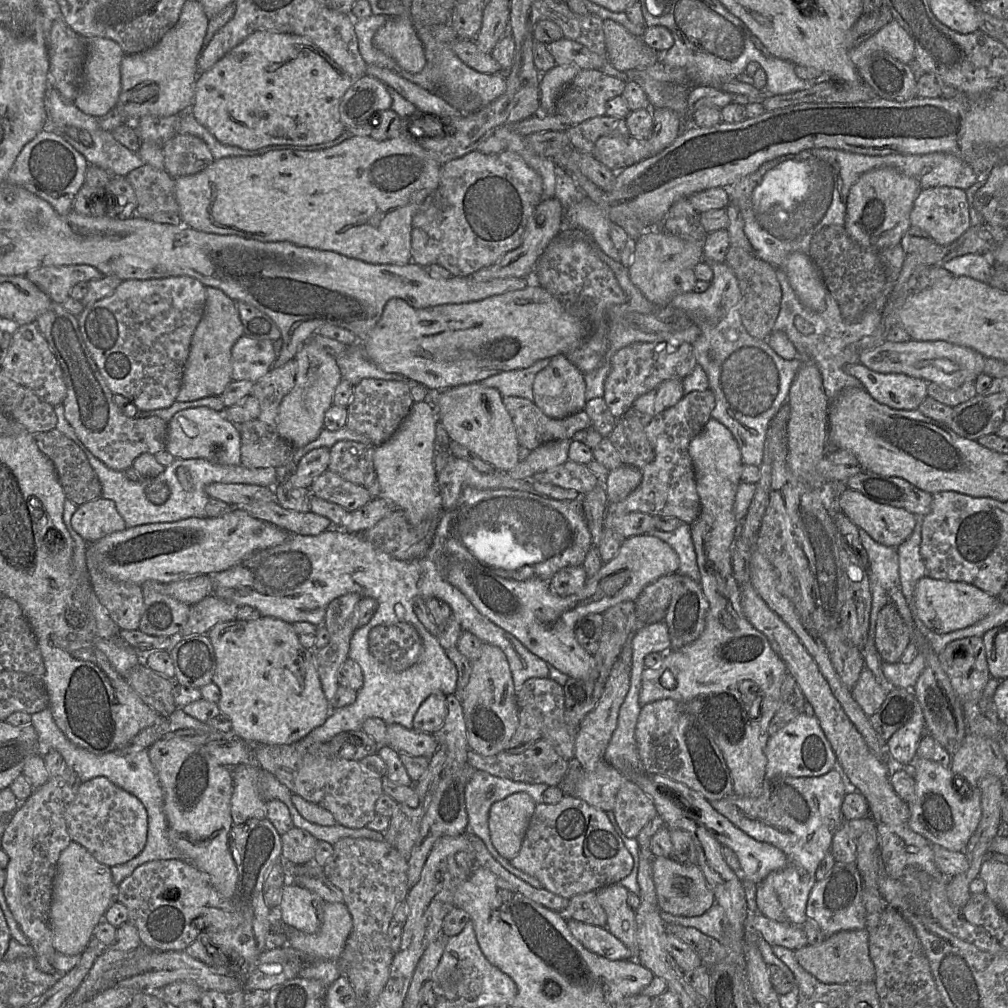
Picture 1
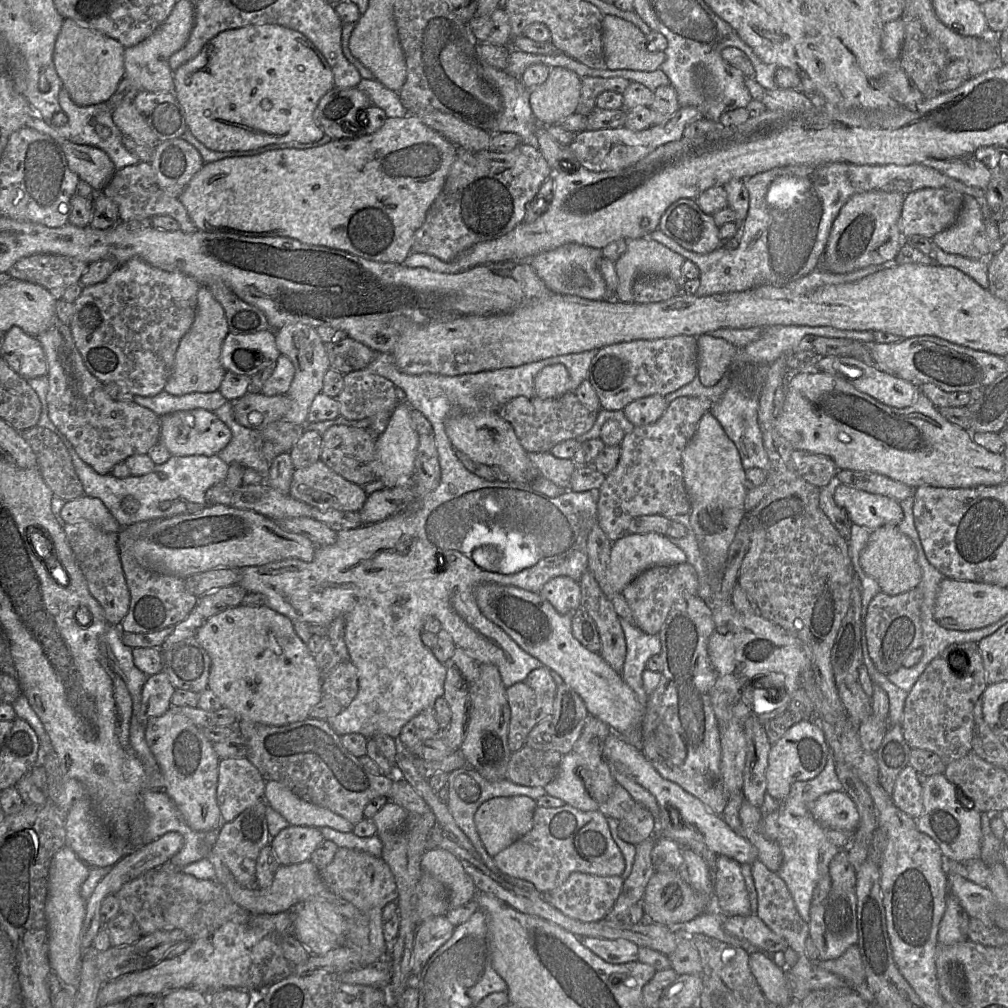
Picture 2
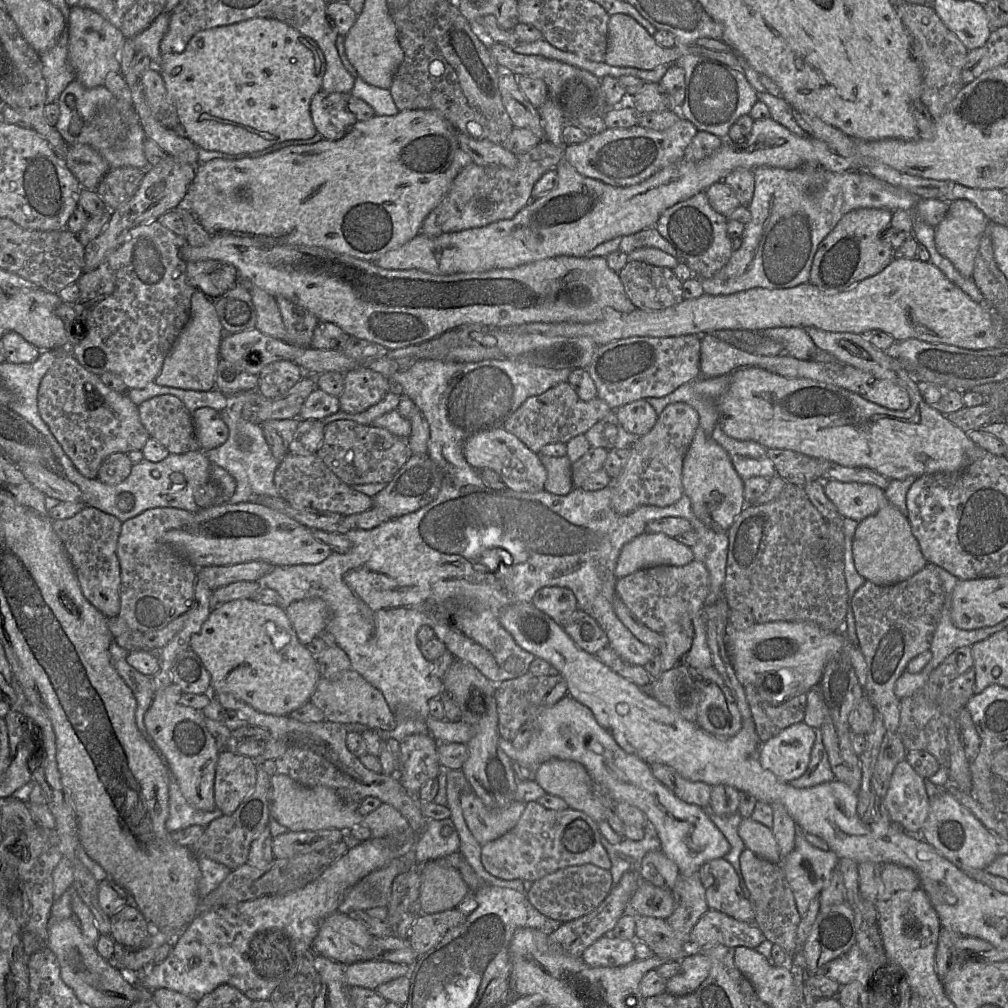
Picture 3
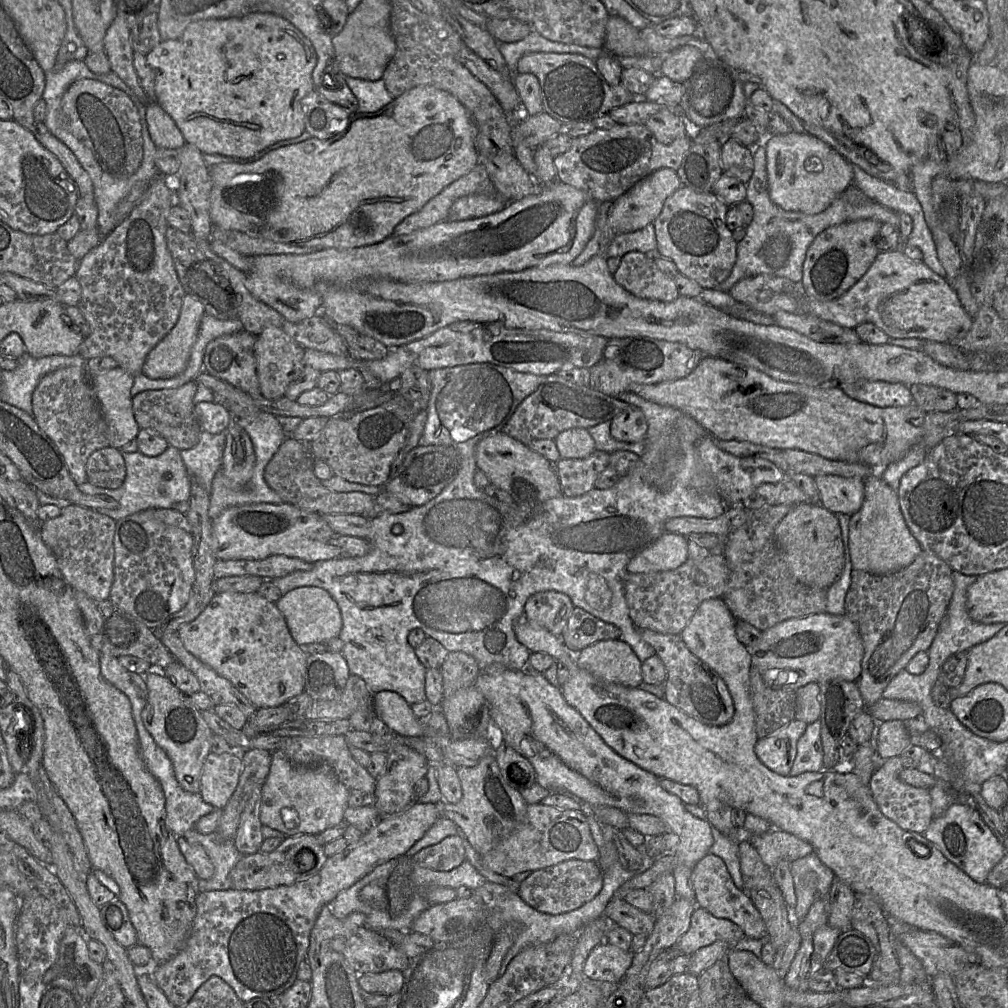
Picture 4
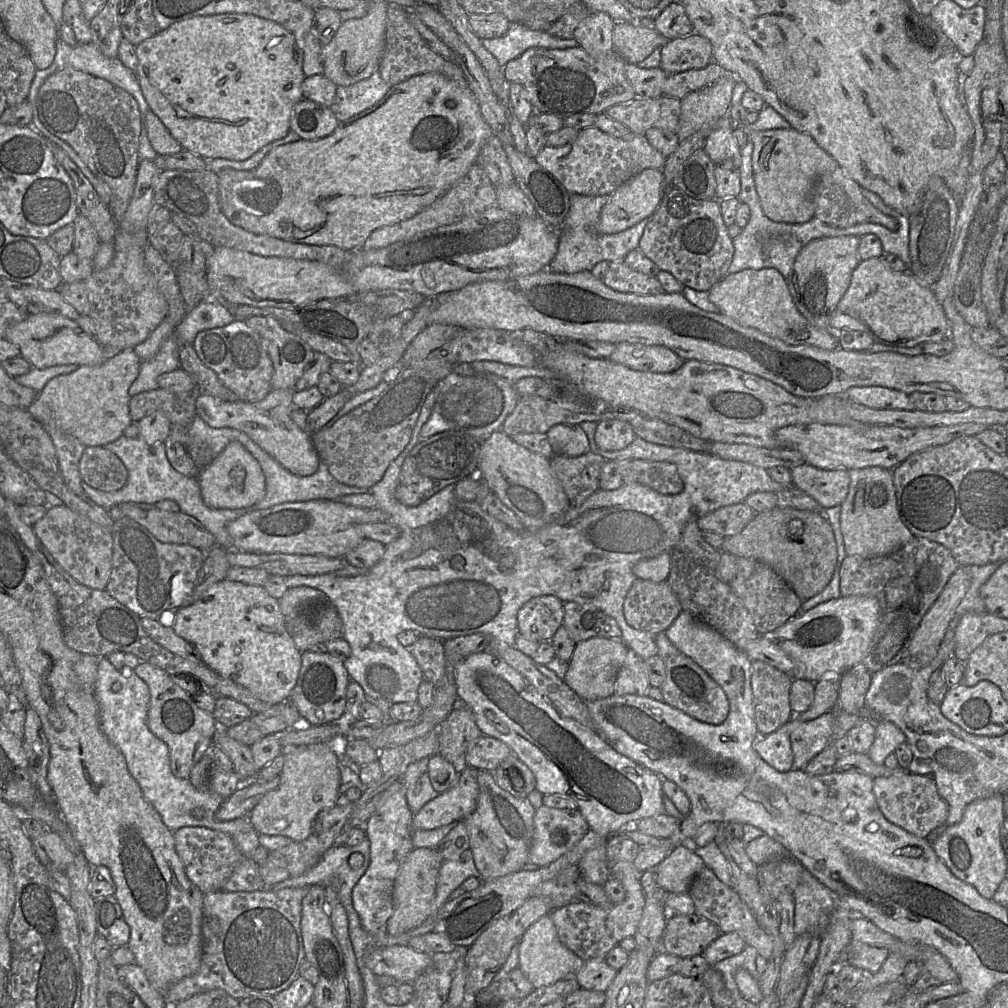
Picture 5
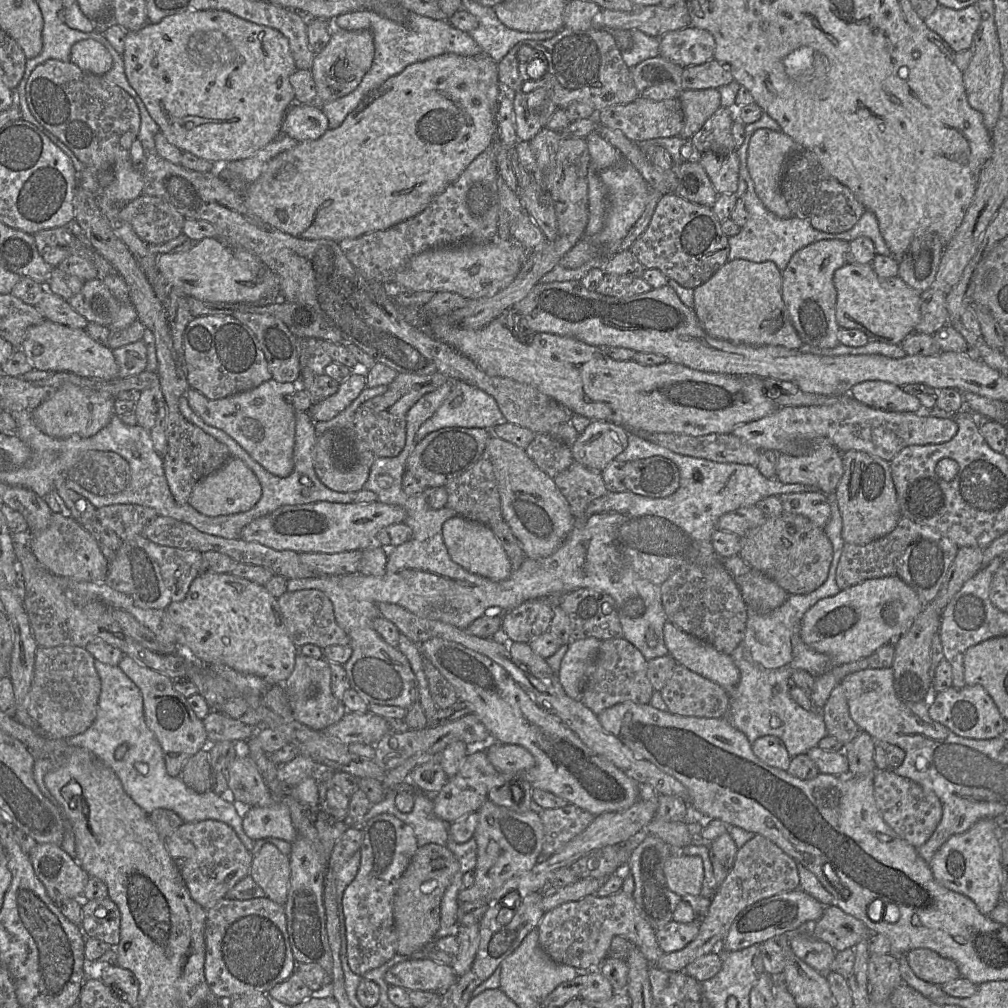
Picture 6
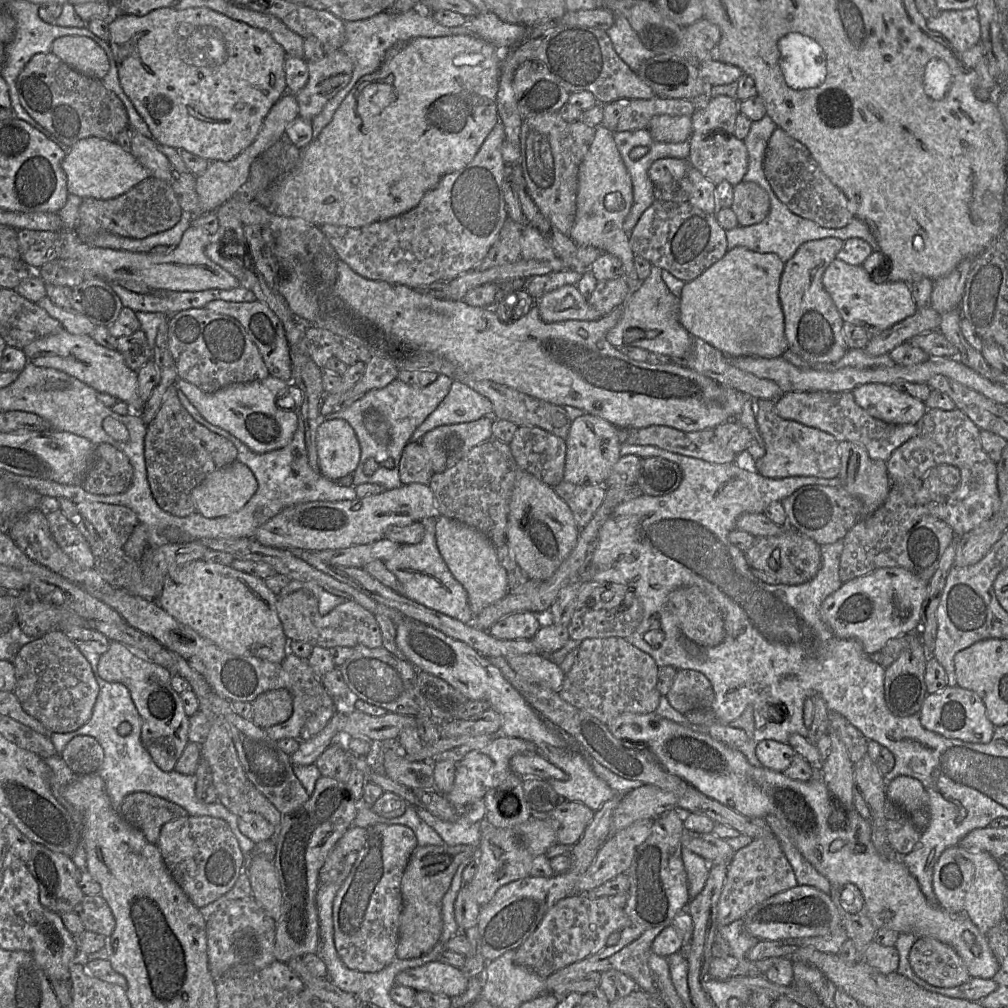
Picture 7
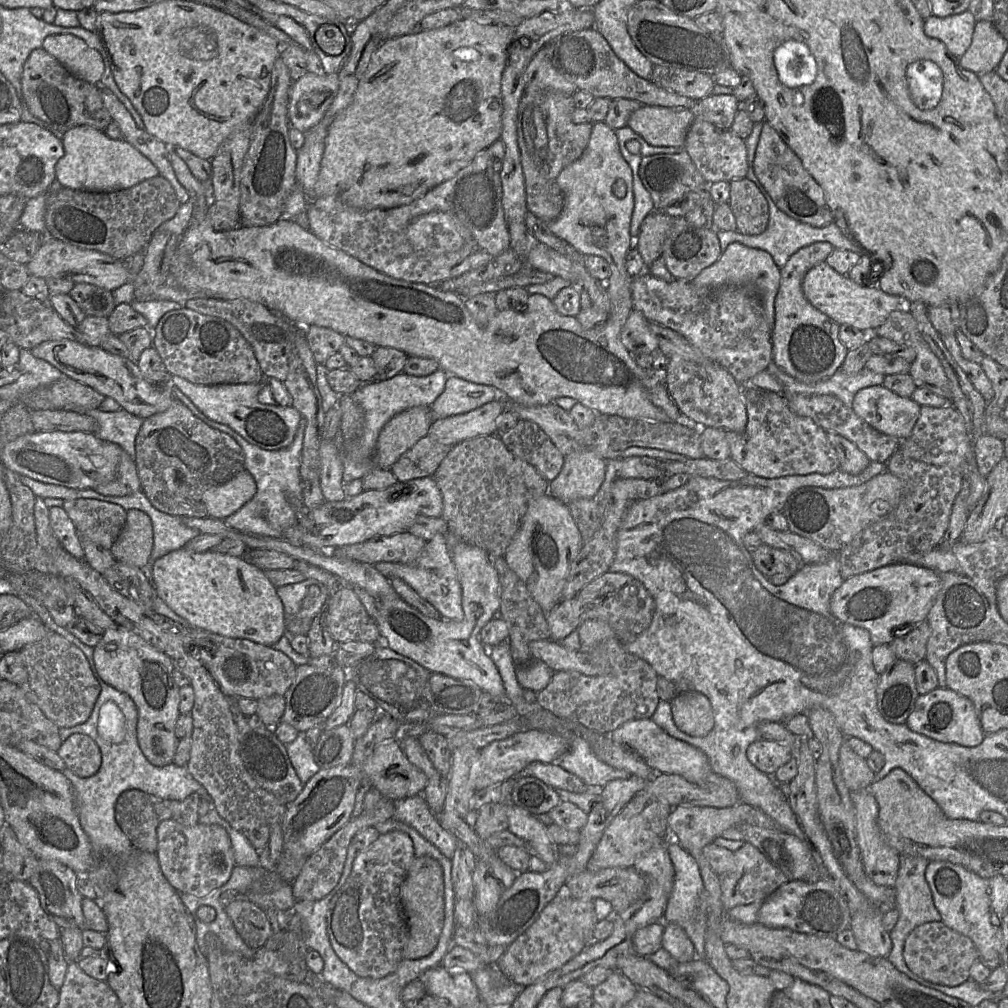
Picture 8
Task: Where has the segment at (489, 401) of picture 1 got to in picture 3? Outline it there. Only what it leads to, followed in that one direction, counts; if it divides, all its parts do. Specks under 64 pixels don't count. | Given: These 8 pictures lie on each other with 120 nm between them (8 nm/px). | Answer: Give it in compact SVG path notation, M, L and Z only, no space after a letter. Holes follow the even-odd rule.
M504 427L478 432L469 437L463 447L466 461L476 470L495 471L507 488L516 492L536 493L544 490L547 471L539 454L531 451L519 438Z

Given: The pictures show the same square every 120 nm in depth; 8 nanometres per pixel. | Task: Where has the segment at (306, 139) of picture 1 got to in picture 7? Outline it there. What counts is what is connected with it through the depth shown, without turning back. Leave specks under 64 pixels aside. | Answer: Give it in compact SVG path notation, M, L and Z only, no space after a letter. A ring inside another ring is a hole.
M194 7L182 10L158 8L144 16L119 14L110 19L109 31L110 40L108 43L116 61L122 89L132 101L137 112L147 123L153 135L153 139L156 140L159 145L183 149L205 158L210 162L229 161L255 141L264 119L272 107L288 91L284 72L284 62L287 55L272 36L264 30L251 27L244 22L232 19L210 8Z

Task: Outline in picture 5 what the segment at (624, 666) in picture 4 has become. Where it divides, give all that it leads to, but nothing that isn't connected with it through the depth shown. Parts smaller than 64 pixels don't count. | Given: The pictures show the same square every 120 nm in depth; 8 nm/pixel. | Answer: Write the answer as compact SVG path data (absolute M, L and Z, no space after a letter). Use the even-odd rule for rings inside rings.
M594 637L576 644L565 674L565 683L583 700L595 701L613 695L617 673L623 665L628 647L620 638Z

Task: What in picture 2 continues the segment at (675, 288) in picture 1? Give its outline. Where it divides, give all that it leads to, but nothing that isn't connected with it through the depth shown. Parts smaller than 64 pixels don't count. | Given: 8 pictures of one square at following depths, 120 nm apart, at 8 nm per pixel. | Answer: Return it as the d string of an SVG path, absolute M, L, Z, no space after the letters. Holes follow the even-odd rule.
M649 237L629 240L626 252L615 262L618 275L618 287L615 291L615 299L625 303L634 302L633 284L636 278L642 274L667 276L674 280L682 291L683 284L686 281L681 271L684 261L685 258L683 256Z

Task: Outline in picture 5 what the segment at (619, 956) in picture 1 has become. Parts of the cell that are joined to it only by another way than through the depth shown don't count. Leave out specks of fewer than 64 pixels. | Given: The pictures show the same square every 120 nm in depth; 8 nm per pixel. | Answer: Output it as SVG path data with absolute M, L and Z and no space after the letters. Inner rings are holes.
M591 958L584 961L582 968L574 975L579 987L606 992L618 971L608 965L606 958Z

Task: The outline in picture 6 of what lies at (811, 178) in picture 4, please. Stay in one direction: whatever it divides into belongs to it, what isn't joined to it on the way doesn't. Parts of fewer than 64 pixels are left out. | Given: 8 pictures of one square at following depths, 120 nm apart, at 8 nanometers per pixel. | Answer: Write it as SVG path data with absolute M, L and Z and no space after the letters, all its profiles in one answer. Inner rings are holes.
M761 128L754 132L748 147L747 167L754 182L755 192L764 207L779 218L790 218L793 214L781 192L780 182L789 155L798 145L781 131Z

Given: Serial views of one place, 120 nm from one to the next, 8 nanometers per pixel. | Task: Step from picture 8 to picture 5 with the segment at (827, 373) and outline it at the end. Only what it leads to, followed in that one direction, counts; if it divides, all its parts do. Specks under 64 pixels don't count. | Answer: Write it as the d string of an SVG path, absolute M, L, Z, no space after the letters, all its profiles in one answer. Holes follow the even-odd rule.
M856 235L817 238L796 256L785 281L797 309L813 326L830 330L830 317L850 285L853 270L861 261L859 242L860 237Z

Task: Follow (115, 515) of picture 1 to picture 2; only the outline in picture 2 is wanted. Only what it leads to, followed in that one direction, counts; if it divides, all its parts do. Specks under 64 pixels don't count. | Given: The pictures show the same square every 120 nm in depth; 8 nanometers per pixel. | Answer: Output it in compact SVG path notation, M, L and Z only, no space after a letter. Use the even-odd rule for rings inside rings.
M89 496L67 501L60 511L60 517L64 523L88 522L104 532L118 534L122 529L104 503Z

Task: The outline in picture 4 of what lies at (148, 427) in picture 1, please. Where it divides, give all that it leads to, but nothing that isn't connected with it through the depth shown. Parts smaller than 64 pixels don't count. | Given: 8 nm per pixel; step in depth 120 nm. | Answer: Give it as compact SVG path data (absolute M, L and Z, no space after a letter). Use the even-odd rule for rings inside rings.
M69 366L45 375L36 386L31 403L34 420L57 446L75 483L86 482L88 457L95 450L110 446L107 424L86 368Z

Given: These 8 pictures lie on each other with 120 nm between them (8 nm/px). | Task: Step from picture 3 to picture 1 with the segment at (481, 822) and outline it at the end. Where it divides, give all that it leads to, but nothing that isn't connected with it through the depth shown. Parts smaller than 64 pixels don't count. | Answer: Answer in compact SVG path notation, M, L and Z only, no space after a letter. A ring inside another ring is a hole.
M524 792L495 802L489 811L491 841L498 853L511 860L517 856L537 804Z

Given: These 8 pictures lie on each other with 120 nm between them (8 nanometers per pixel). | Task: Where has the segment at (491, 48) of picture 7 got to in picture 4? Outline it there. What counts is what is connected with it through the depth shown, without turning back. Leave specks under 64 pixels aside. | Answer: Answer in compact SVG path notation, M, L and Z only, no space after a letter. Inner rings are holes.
M417 86L393 99L377 112L352 116L347 127L330 139L320 140L311 137L301 143L272 150L253 162L219 163L209 167L211 222L214 226L223 229L239 231L252 237L293 246L315 249L352 249L372 245L392 236L394 228L402 220L419 211L445 187L470 172L479 163L475 135L476 126L469 111L452 94L433 86Z

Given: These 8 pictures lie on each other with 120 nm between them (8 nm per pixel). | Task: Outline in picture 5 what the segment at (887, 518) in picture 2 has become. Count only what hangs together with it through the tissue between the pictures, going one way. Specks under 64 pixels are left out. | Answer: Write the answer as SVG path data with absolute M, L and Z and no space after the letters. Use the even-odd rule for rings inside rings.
M804 463L790 472L793 486L814 498L822 509L840 506L848 494L848 470L824 470Z

